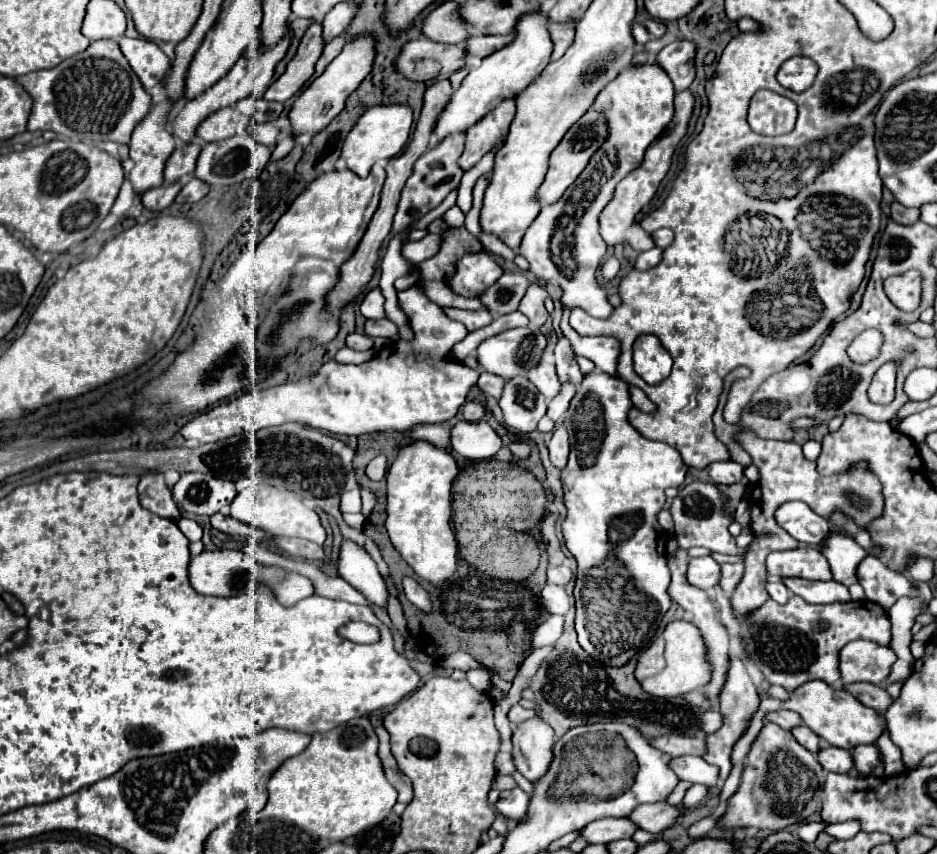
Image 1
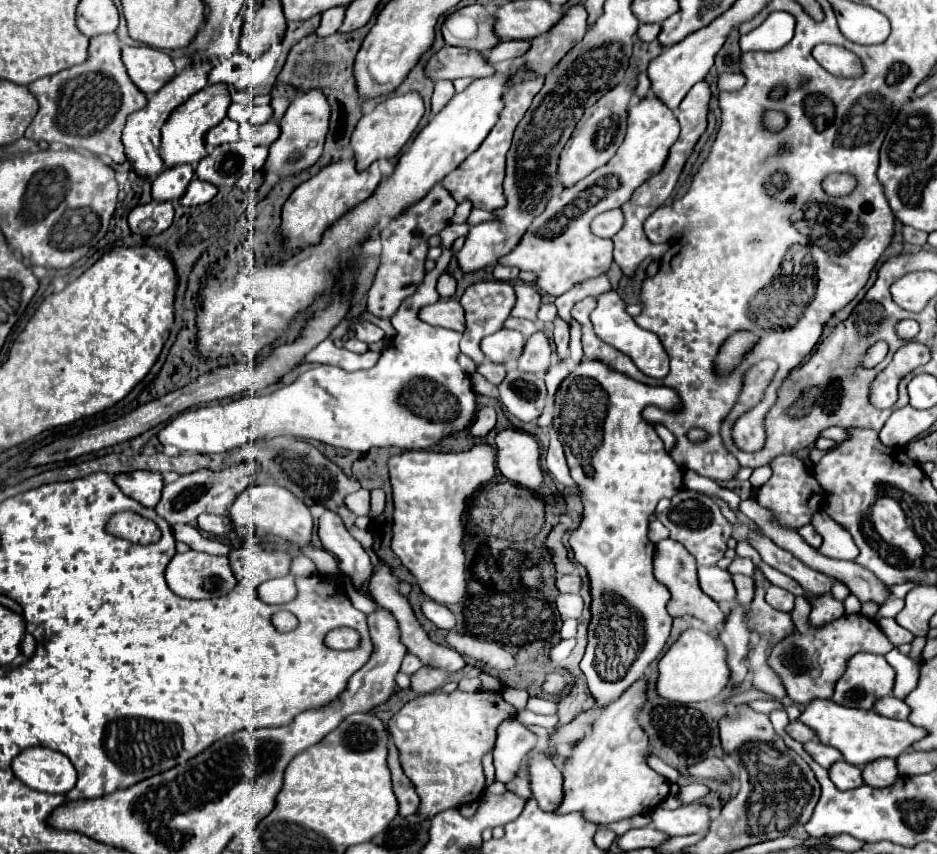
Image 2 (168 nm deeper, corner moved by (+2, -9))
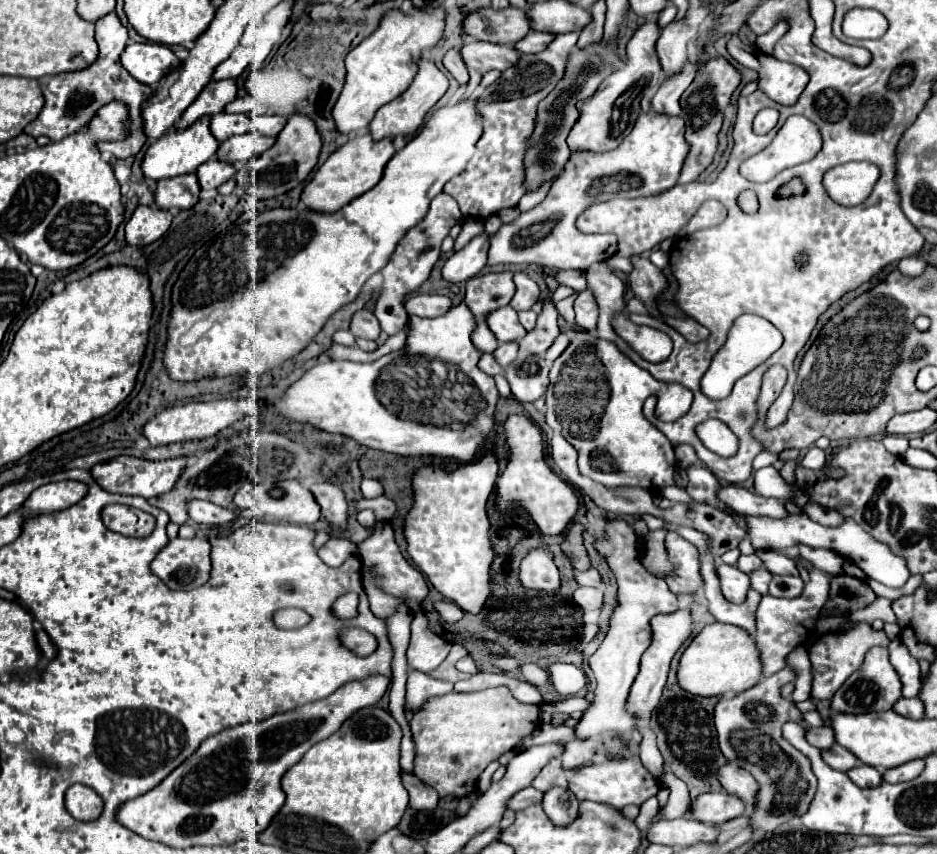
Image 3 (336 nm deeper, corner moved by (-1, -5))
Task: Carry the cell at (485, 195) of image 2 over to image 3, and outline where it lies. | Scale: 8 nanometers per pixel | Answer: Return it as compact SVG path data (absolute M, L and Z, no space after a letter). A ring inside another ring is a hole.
M551 83L529 97L519 97L511 101L493 101L481 107L485 121L483 121L483 137L479 139L475 147L475 155L467 163L465 171L457 175L455 179L451 179L443 189L447 195L451 195L459 203L461 213L465 217L487 219L501 209L517 207L519 199L525 193L525 187L523 187L525 139L527 135L531 135L537 103L555 86Z

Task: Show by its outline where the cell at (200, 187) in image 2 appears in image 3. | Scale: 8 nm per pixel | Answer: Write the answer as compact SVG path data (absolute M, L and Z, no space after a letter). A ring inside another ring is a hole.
M215 157L197 169L201 189L217 189L225 181L229 181L233 173L235 173L233 167L227 167L227 163L219 163Z

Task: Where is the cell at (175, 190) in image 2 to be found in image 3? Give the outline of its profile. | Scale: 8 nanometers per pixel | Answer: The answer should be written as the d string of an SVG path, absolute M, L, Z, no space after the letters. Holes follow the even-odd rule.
M195 173L161 179L155 185L155 203L161 209L189 209L199 201L199 183Z

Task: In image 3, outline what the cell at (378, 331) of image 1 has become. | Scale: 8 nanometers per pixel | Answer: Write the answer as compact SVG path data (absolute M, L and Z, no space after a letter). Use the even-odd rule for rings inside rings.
M361 309L351 319L351 333L355 337L363 337L363 339L373 339L375 341L379 337L379 333L381 333L381 327L379 327L377 317L371 311Z

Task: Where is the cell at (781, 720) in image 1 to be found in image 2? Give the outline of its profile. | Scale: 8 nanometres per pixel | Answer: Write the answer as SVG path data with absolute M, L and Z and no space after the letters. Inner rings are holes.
M792 721L788 725L788 735L800 743L808 743L816 737L816 733L810 727L804 727L804 723L798 723L798 721Z

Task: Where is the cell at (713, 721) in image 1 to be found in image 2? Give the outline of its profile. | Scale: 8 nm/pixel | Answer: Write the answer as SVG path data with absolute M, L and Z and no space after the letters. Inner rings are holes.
M752 701L752 709L762 711L762 713L770 713L774 709L784 709L784 705L780 701Z

